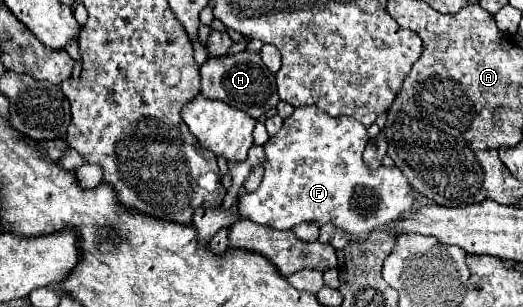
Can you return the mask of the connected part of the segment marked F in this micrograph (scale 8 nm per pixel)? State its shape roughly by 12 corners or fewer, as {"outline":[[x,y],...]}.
{"outline":[[298,107],[264,143],[242,219],[364,241],[414,209],[364,163],[366,127]]}

